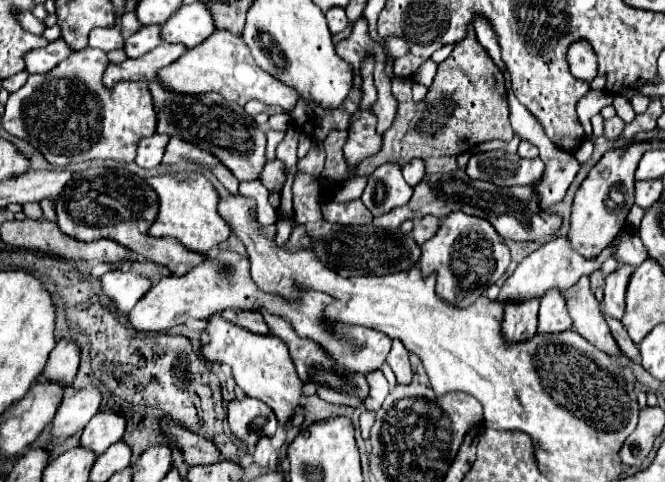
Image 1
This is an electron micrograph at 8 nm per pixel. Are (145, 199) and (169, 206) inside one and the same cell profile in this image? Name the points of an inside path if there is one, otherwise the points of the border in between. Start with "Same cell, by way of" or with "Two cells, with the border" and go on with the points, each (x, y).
Two cells, with the border (147, 180), (148, 184), (156, 190), (160, 203), (156, 221), (149, 227), (148, 234), (155, 237), (175, 238), (188, 250), (206, 255)

